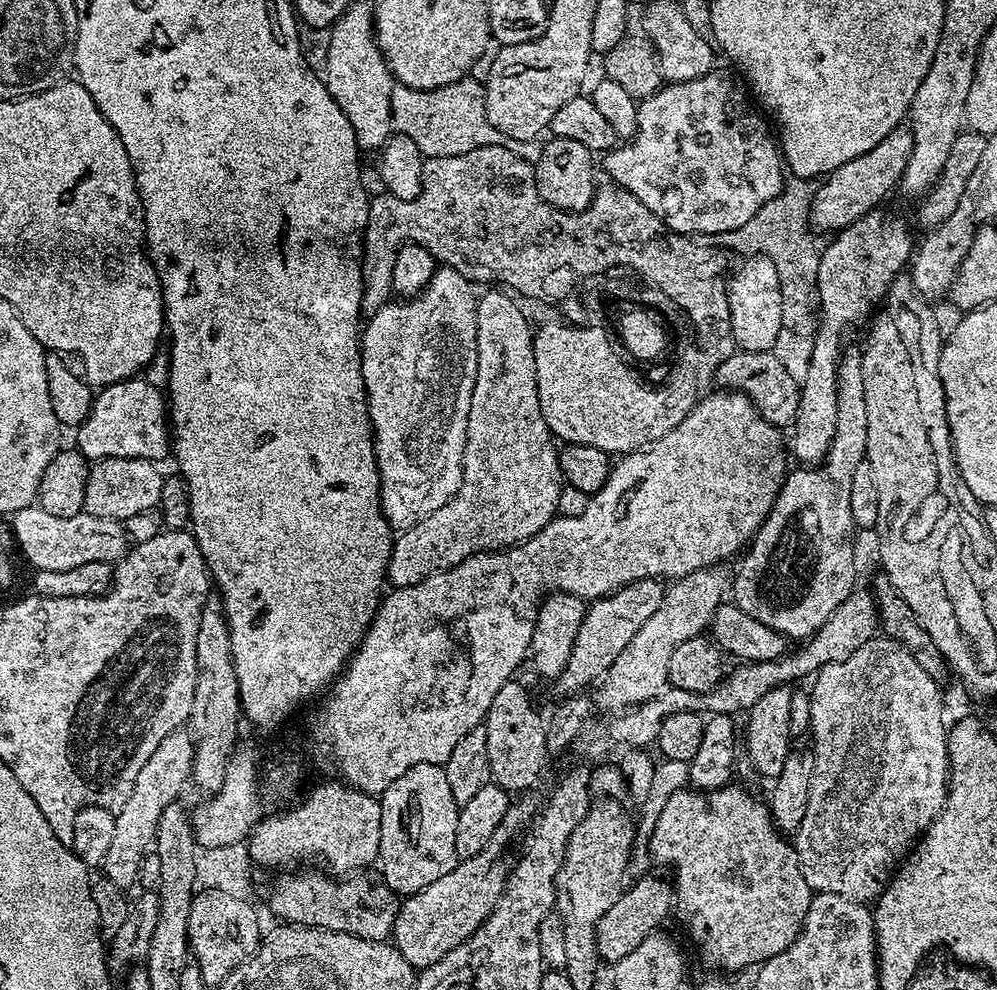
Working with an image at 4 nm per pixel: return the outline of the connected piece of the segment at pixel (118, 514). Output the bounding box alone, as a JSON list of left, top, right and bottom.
[84,458,164,521]

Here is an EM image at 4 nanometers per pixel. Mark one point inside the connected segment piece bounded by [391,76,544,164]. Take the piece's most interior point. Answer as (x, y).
(449, 120)

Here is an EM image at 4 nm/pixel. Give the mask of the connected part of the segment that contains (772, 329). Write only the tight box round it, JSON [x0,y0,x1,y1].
[726,254,784,352]

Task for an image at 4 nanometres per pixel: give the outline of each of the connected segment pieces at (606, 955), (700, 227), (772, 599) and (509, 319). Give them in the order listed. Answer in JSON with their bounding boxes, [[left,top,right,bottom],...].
[[596,874,674,966],[603,71,784,235],[730,347,868,642],[387,291,562,588]]

